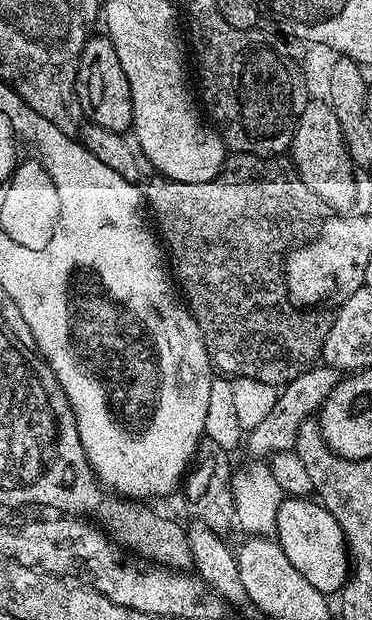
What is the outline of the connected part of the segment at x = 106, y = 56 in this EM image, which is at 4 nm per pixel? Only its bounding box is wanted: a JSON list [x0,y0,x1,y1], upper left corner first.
[75,36,134,134]

